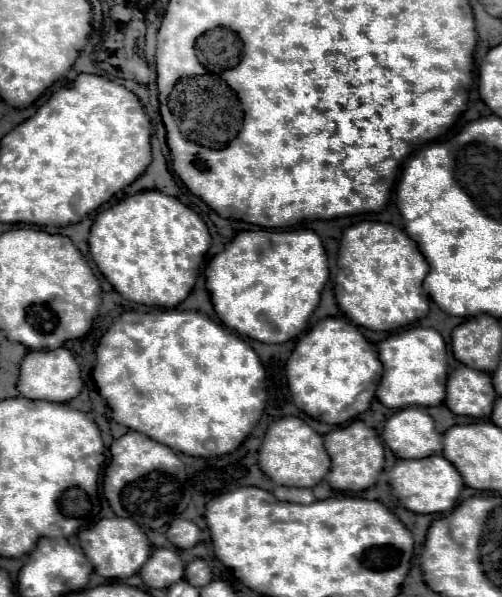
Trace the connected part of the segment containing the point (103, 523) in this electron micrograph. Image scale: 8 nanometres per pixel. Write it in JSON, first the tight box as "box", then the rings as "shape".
{"box":[79,517,151,579],"shape":[[[111,517],[101,519],[91,529],[85,529],[79,533],[79,545],[83,553],[89,557],[91,565],[95,567],[95,573],[107,579],[127,579],[143,567],[151,553],[151,543],[147,535],[141,531],[141,527],[135,521],[123,519],[123,517]]]}

